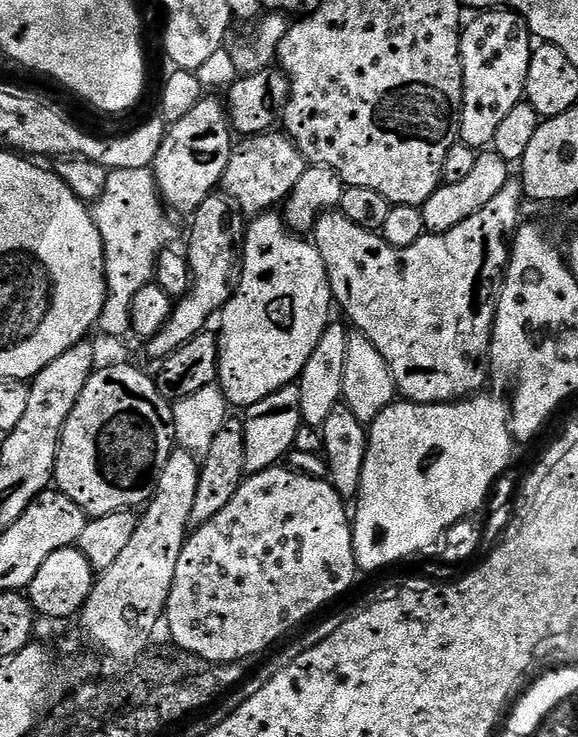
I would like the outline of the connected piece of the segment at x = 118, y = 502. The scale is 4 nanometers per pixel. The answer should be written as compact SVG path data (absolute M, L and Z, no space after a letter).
M112 364L109 368L97 367L91 378L86 382L82 394L78 394L78 402L74 402L74 410L70 410L70 418L66 418L66 426L60 435L60 449L56 455L55 487L59 491L66 493L89 518L139 509L151 500L152 494L156 490L156 479L160 476L162 466L166 466L166 458L170 458L175 438L176 431L174 430L172 404L160 393L155 379L149 373L147 376L142 369L135 368L132 364Z

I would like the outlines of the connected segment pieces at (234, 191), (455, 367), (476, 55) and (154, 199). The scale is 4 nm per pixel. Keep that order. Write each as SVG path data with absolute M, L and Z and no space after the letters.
M271 130L253 135L241 139L233 147L232 157L224 171L222 192L245 217L263 216L285 203L302 178L305 167L304 155L283 131Z
M510 178L502 190L498 190L498 195L478 214L470 214L466 222L458 222L454 230L445 232L428 232L414 246L405 248L395 248L384 241L380 232L362 230L362 226L354 226L350 218L346 218L338 210L329 210L320 213L316 220L316 227L312 229L310 236L314 241L318 254L322 254L322 262L326 262L326 274L332 287L333 301L352 319L351 327L364 335L366 339L386 358L386 366L390 366L390 374L396 383L397 393L405 401L413 404L454 404L457 400L466 400L485 391L484 383L490 380L490 361L488 355L492 349L492 327L496 321L496 302L500 299L500 290L504 283L504 272L508 268L508 255L512 253L512 241L516 239L517 231L522 223L520 217L520 200L525 199L524 187L520 185L519 179Z
M484 10L477 20L467 21L460 37L460 61L464 71L464 101L460 111L459 139L477 150L487 149L494 142L498 125L505 120L506 114L514 110L516 104L525 99L528 87L528 67L534 47L534 37L528 31L528 21L511 10Z
M151 168L109 171L106 186L91 205L90 211L98 226L98 234L102 234L104 273L108 287L98 328L108 336L129 335L132 332L134 298L142 286L153 283L156 263L162 250L173 243L176 224L160 199Z

